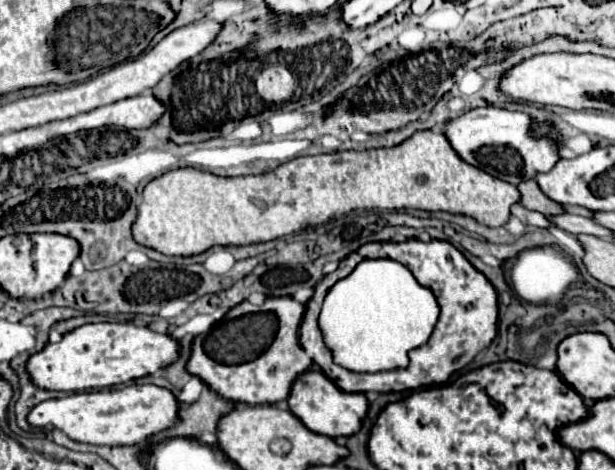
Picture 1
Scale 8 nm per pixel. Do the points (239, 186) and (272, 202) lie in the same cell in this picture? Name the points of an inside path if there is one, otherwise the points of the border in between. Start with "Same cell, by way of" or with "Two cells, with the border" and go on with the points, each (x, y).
Same cell, by way of (256, 195)

